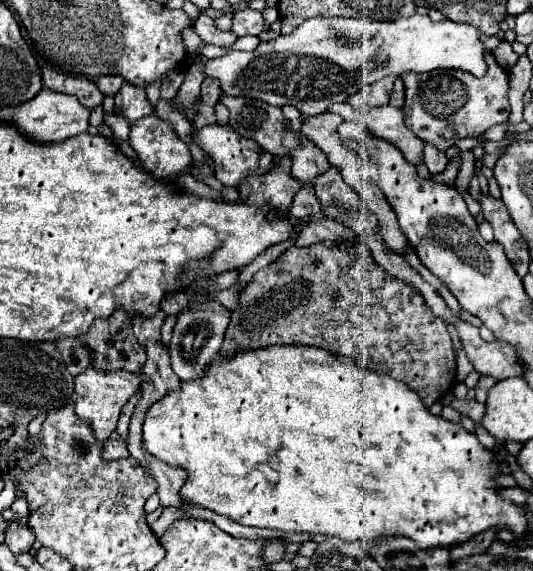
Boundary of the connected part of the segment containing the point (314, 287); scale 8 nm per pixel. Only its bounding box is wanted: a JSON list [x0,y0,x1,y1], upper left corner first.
[219,245,455,407]

